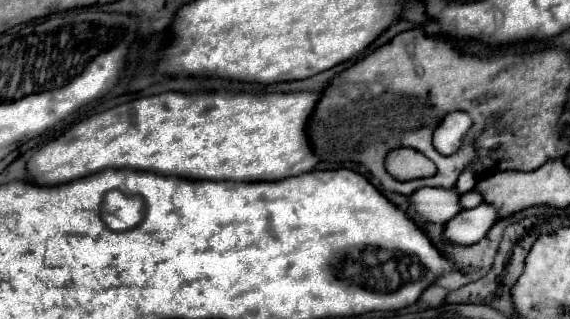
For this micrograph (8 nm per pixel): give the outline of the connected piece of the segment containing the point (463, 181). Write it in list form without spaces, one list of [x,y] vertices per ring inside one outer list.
[[[463,171],[463,175],[459,177],[459,181],[457,181],[457,185],[455,185],[455,191],[457,191],[459,195],[463,195],[463,193],[471,191],[471,189],[475,187],[475,183],[477,183],[475,173],[473,173],[473,171]]]

